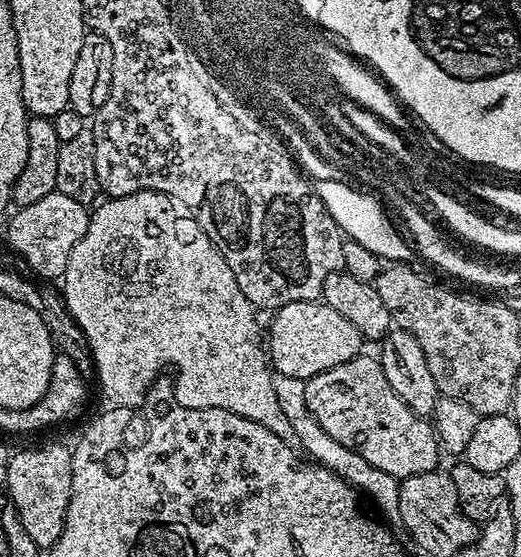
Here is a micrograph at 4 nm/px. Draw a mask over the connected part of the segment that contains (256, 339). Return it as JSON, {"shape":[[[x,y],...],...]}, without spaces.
{"shape":[[[144,190],[135,192],[131,196],[119,196],[105,200],[105,203],[97,211],[94,209],[90,213],[87,232],[83,232],[83,240],[79,240],[79,244],[75,244],[75,248],[71,248],[71,260],[67,260],[67,268],[63,275],[64,282],[63,301],[71,312],[71,316],[79,324],[83,336],[87,336],[89,351],[93,353],[93,370],[95,375],[97,374],[97,382],[101,385],[106,400],[109,401],[106,403],[113,406],[142,406],[147,401],[145,389],[156,380],[157,373],[167,369],[168,366],[173,366],[177,375],[173,378],[172,397],[179,404],[183,404],[183,408],[230,410],[247,420],[255,420],[259,424],[271,428],[271,432],[275,432],[275,436],[279,436],[279,440],[283,440],[283,444],[294,448],[299,447],[299,436],[295,436],[295,431],[292,430],[287,416],[283,416],[283,408],[279,408],[279,400],[275,396],[274,371],[271,369],[267,350],[263,345],[262,331],[261,334],[257,331],[258,311],[247,300],[247,296],[243,296],[231,268],[227,268],[227,260],[223,260],[223,256],[217,251],[215,244],[207,236],[207,232],[203,232],[203,228],[199,228],[196,220],[173,199],[154,190]]]}

